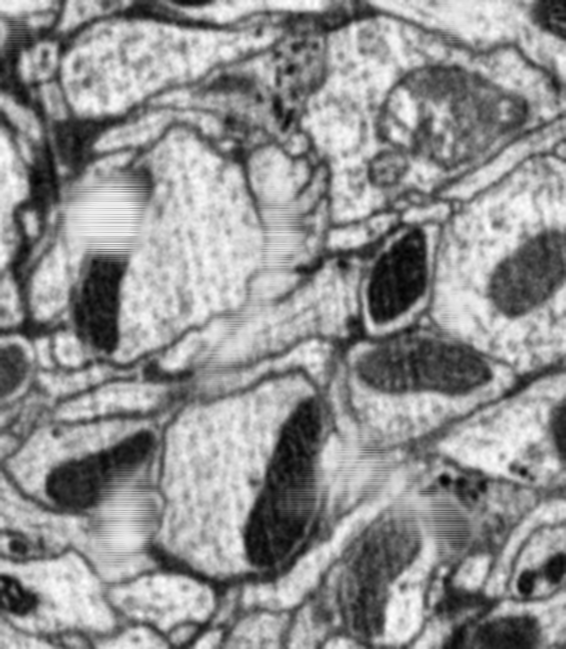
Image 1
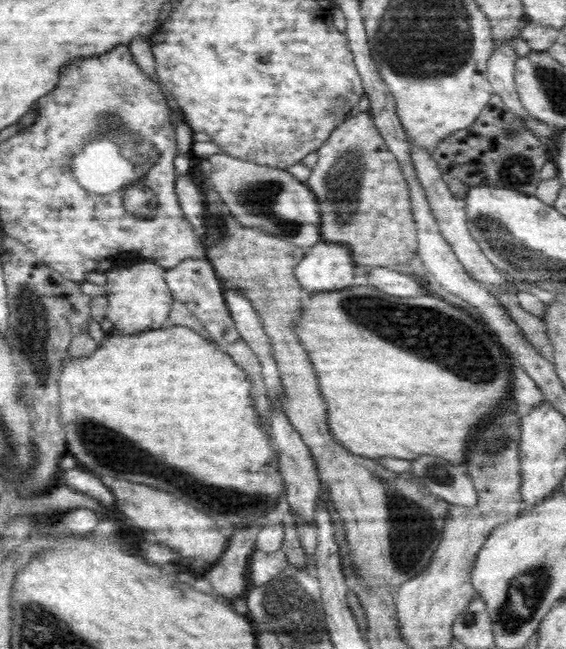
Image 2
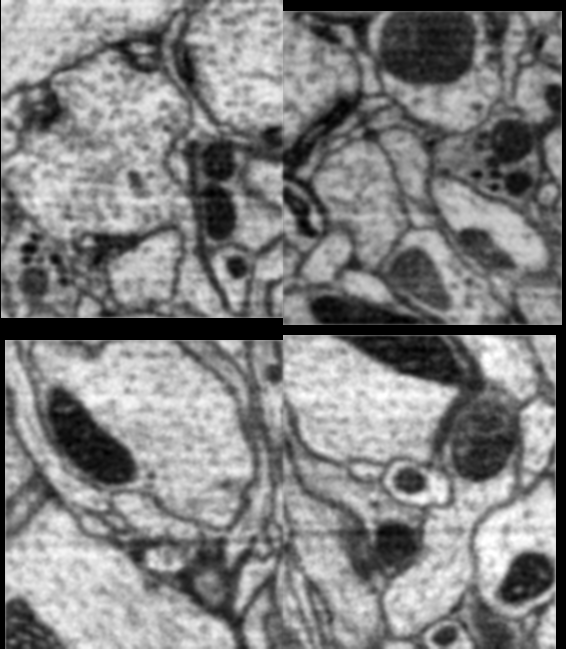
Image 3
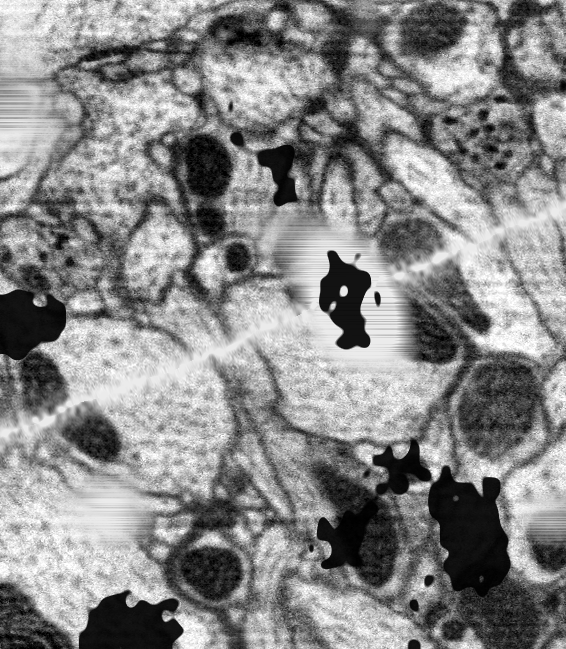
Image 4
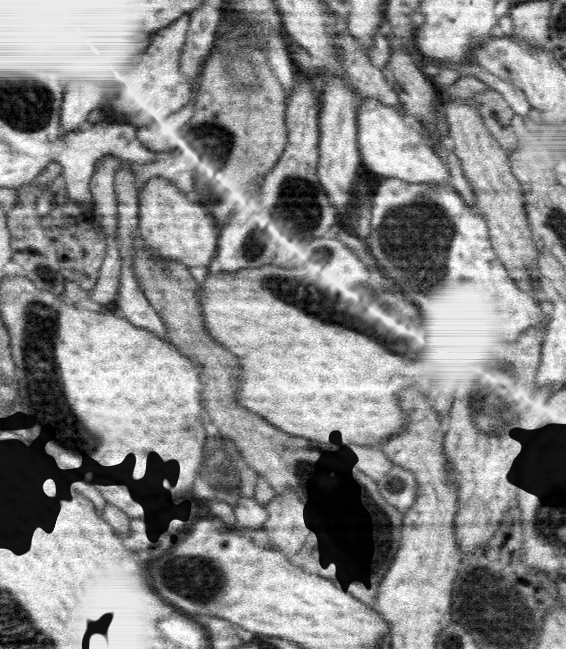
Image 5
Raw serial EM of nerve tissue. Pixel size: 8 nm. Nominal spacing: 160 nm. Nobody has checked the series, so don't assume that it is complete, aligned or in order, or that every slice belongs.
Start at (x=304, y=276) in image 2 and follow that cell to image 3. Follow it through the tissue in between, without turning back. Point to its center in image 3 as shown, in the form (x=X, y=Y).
(x=322, y=267)

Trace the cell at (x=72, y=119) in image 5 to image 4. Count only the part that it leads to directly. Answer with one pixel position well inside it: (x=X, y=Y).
(x=12, y=196)

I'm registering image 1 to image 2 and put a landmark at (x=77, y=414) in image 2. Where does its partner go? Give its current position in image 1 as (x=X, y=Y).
(x=167, y=132)

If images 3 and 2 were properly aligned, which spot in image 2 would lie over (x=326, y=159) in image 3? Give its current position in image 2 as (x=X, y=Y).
(x=327, y=148)

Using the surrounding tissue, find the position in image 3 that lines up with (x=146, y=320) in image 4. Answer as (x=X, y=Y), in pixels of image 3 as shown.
(x=152, y=311)

